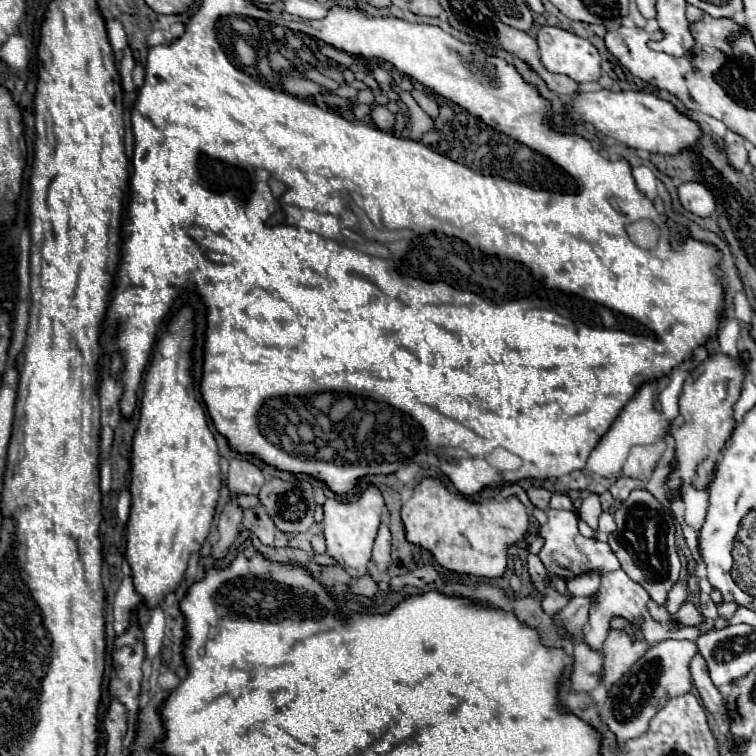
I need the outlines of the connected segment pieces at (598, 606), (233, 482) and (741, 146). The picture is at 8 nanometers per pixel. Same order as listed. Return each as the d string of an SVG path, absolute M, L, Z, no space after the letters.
M623 570L609 572L609 576L603 576L603 578L601 578L597 602L591 604L591 610L589 610L589 628L587 628L587 632L583 634L583 642L585 642L591 650L601 650L601 646L603 646L603 642L605 642L605 636L607 636L607 632L609 632L609 620L611 620L613 616L633 618L635 622L639 622L639 628L641 628L641 632L643 632L643 638L645 638L649 644L657 644L657 642L667 639L695 641L701 634L699 627L683 627L681 630L677 630L677 632L667 632L657 620L653 620L653 616L649 614L647 602L649 602L647 592L645 592L637 582L633 582Z
M231 460L229 462L229 492L231 496L241 494L253 494L257 496L261 486L265 484L265 478L257 466L253 466L247 460Z
M729 130L725 134L725 144L727 144L727 158L729 158L731 166L735 170L749 170L749 166L747 166L747 150L745 150L745 138Z

